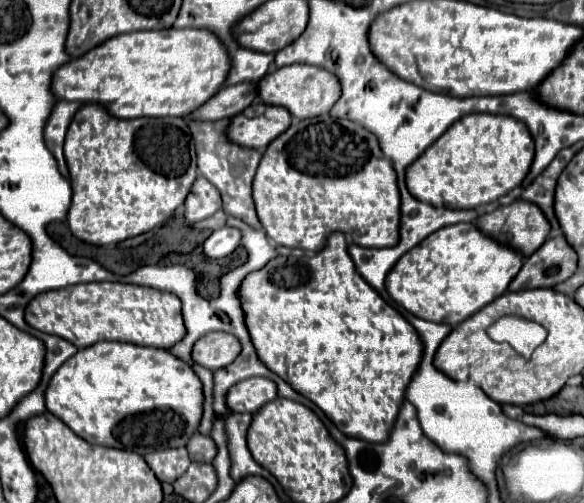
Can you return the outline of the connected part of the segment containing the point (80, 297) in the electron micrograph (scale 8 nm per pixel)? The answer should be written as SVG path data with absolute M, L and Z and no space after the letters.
M111 281L79 283L73 287L39 293L25 307L25 321L33 329L63 337L79 349L89 347L97 341L113 339L135 345L171 349L175 341L183 339L185 333L181 301L173 293Z

